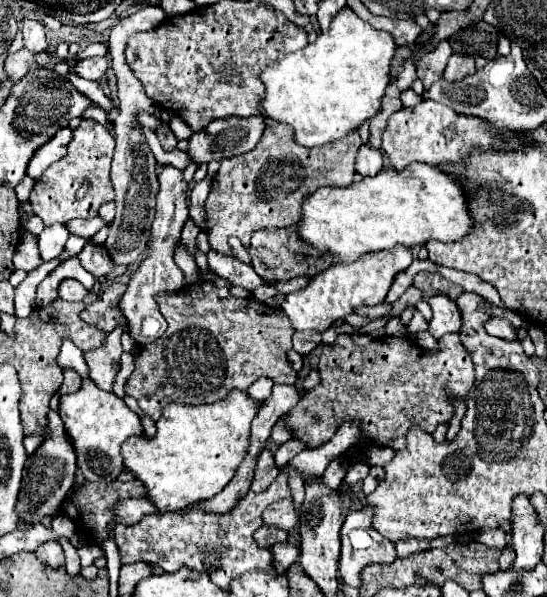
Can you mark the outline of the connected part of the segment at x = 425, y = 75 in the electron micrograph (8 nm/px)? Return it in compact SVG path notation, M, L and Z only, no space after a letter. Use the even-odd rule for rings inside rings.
M442 40L432 52L428 52L424 58L422 58L422 64L417 64L416 73L417 77L422 80L424 88L430 88L436 80L442 78L442 72L446 68L446 62L452 54L452 48L448 44L448 40Z

